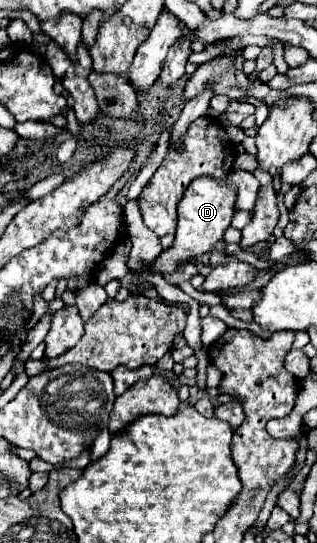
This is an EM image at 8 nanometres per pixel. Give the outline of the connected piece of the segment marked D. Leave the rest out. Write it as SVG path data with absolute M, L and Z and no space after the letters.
M212 175L196 177L188 185L188 189L184 191L184 197L178 203L178 231L174 237L174 245L172 249L160 253L154 269L174 271L174 267L186 263L188 257L208 253L222 239L226 227L230 225L234 215L234 203L236 203L236 193L226 185L226 179L216 179Z

